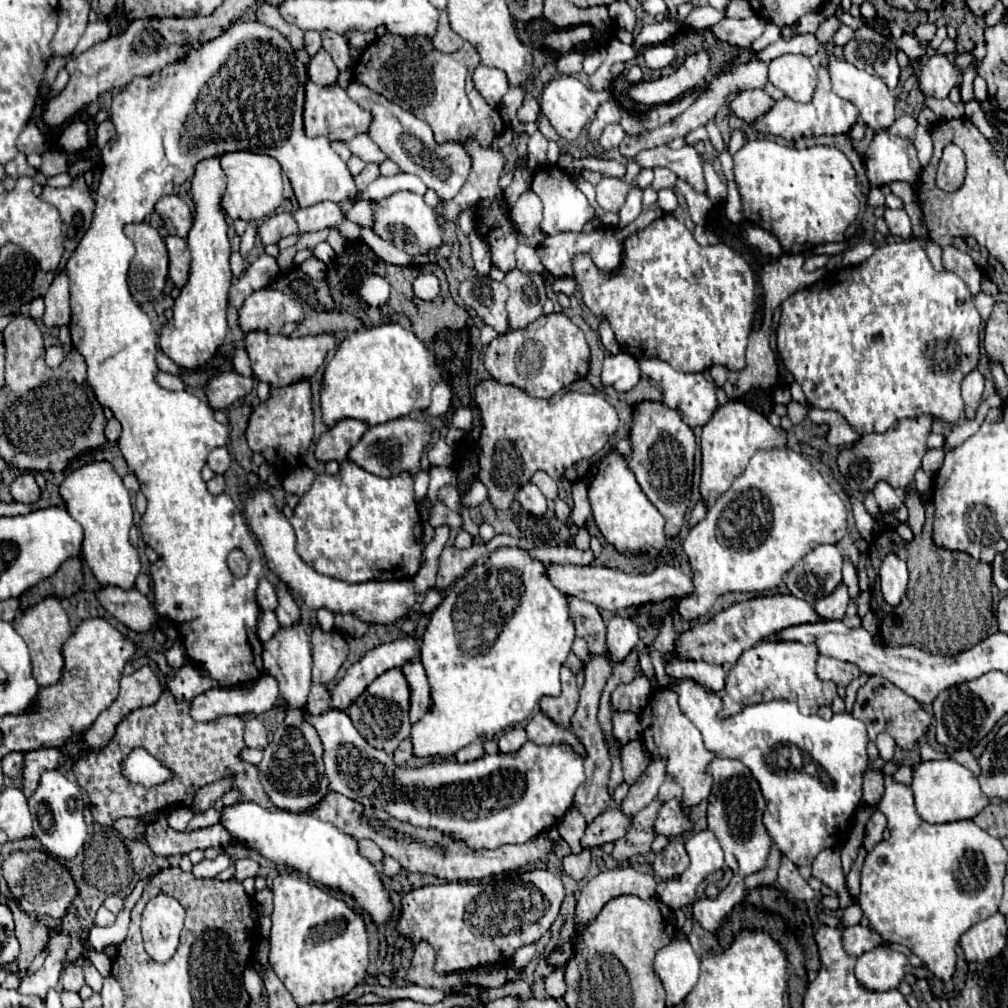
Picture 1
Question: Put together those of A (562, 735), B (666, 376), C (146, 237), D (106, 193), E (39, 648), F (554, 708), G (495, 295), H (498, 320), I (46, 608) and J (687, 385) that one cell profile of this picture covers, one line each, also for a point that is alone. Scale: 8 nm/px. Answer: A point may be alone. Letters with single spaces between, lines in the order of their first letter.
A
B J
C
D
E I
F
G H

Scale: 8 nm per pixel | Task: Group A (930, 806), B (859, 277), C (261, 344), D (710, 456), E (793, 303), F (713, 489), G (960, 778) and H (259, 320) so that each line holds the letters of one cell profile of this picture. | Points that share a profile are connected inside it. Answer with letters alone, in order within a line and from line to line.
A G
B E
C
D F
H

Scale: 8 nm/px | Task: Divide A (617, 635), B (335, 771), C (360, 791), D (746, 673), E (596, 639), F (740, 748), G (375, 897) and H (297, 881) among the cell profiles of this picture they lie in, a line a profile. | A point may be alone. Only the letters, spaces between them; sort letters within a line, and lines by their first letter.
A
B C
D
E
F
G
H

